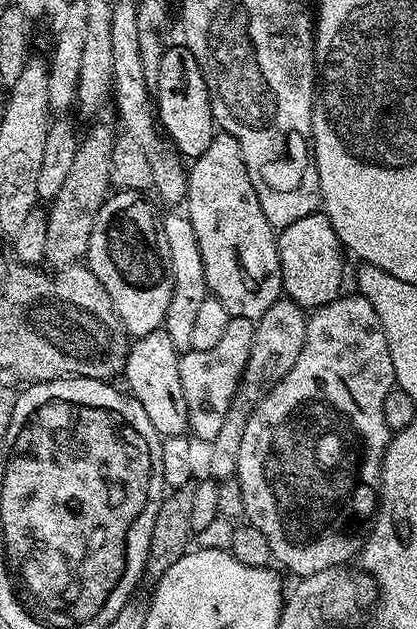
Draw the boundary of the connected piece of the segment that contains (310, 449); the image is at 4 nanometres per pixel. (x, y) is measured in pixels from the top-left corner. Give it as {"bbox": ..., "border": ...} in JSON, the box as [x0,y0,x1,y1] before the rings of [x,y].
{"bbox":[236,293,396,577],"border":[[[357,293],[345,295],[343,294],[337,300],[338,311],[326,309],[321,314],[314,313],[309,316],[304,347],[297,357],[296,365],[282,382],[266,395],[258,410],[251,415],[248,425],[245,426],[244,438],[241,442],[241,461],[238,464],[236,478],[241,487],[246,487],[245,518],[248,520],[249,526],[260,529],[260,533],[264,533],[264,537],[268,537],[268,549],[273,562],[279,563],[279,565],[277,564],[279,568],[287,567],[294,577],[320,573],[320,569],[341,567],[349,564],[351,562],[349,559],[353,555],[355,558],[361,552],[363,542],[372,526],[371,520],[378,510],[382,458],[392,438],[392,433],[384,421],[384,397],[388,397],[388,393],[395,390],[396,387],[392,353],[388,349],[388,337],[384,337],[384,325],[380,325],[380,317],[376,317],[376,309],[372,309],[372,305],[364,296]]]}

